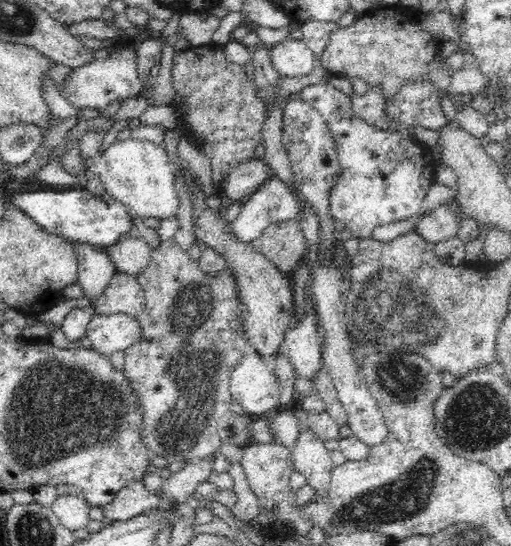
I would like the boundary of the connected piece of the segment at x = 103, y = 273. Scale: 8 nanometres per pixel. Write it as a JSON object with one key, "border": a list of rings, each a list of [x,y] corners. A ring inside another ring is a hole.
{"border":[[[70,242],[78,261],[78,282],[84,291],[84,298],[90,301],[90,309],[94,311],[93,302],[103,294],[111,278],[118,272],[106,251],[96,249],[88,243]]]}

